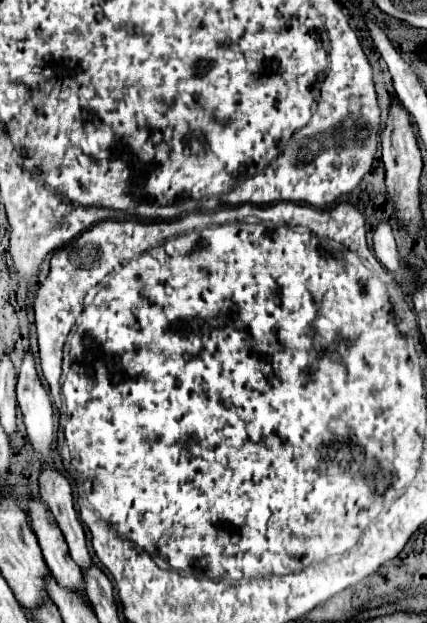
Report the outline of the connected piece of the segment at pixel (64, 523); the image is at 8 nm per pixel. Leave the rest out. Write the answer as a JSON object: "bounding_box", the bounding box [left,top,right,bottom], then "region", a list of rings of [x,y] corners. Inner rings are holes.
{"bounding_box":[40,473,94,569],"region":[[[42,473],[40,475],[40,495],[42,501],[50,507],[60,531],[66,537],[70,557],[80,569],[90,569],[94,567],[94,561],[88,553],[86,547],[86,535],[84,527],[74,511],[74,501],[72,501],[72,489],[68,479],[62,473]]]}

